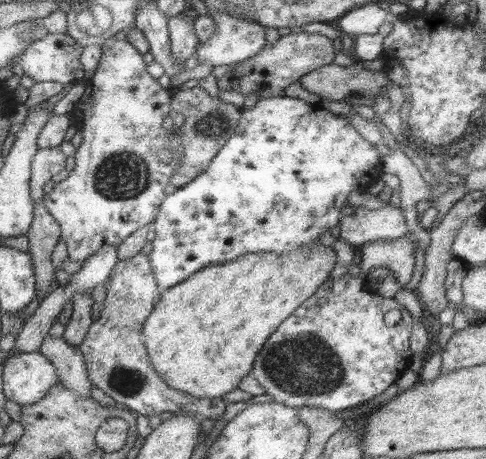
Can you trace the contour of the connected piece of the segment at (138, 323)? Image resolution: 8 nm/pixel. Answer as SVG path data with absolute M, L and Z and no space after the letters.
M139 253L131 258L118 260L104 286L107 294L103 300L103 310L78 347L85 358L88 379L92 384L111 396L118 406L135 410L139 415L148 418L163 412L178 415L180 411L184 411L195 413L200 420L221 420L228 402L222 398L195 399L186 392L167 386L152 368L142 337L143 326L159 303L163 290L157 286L148 256Z

